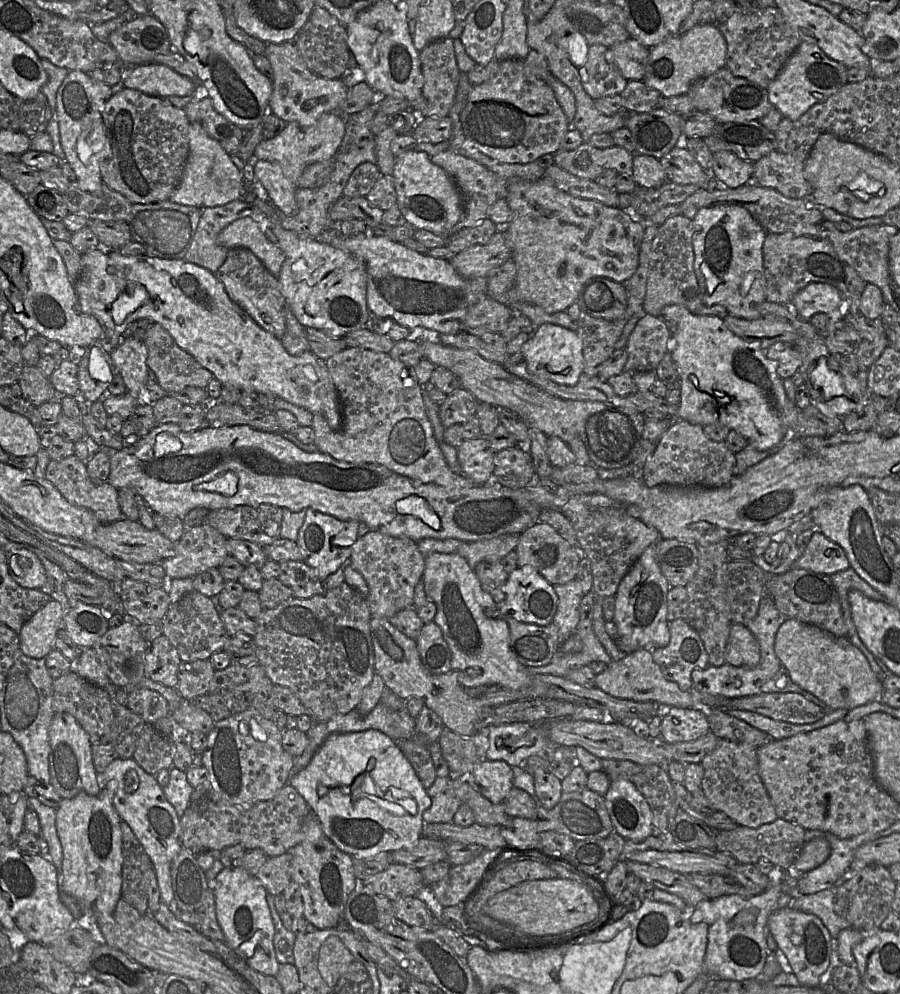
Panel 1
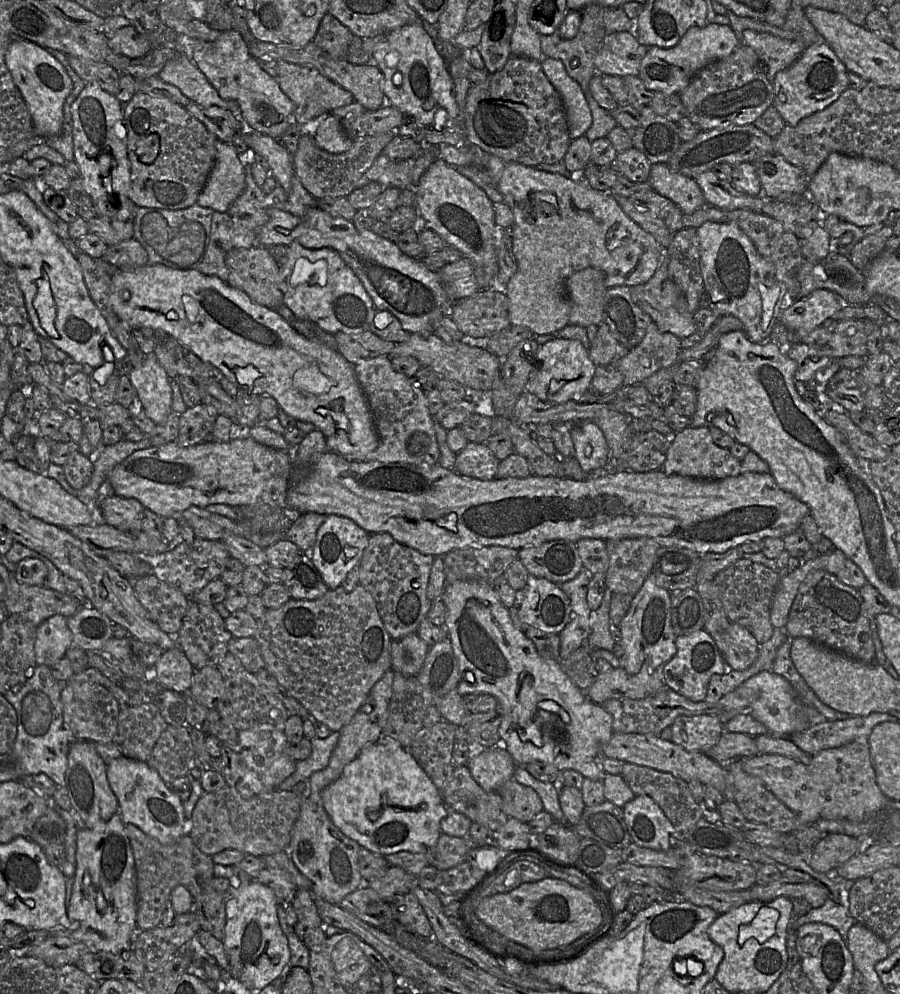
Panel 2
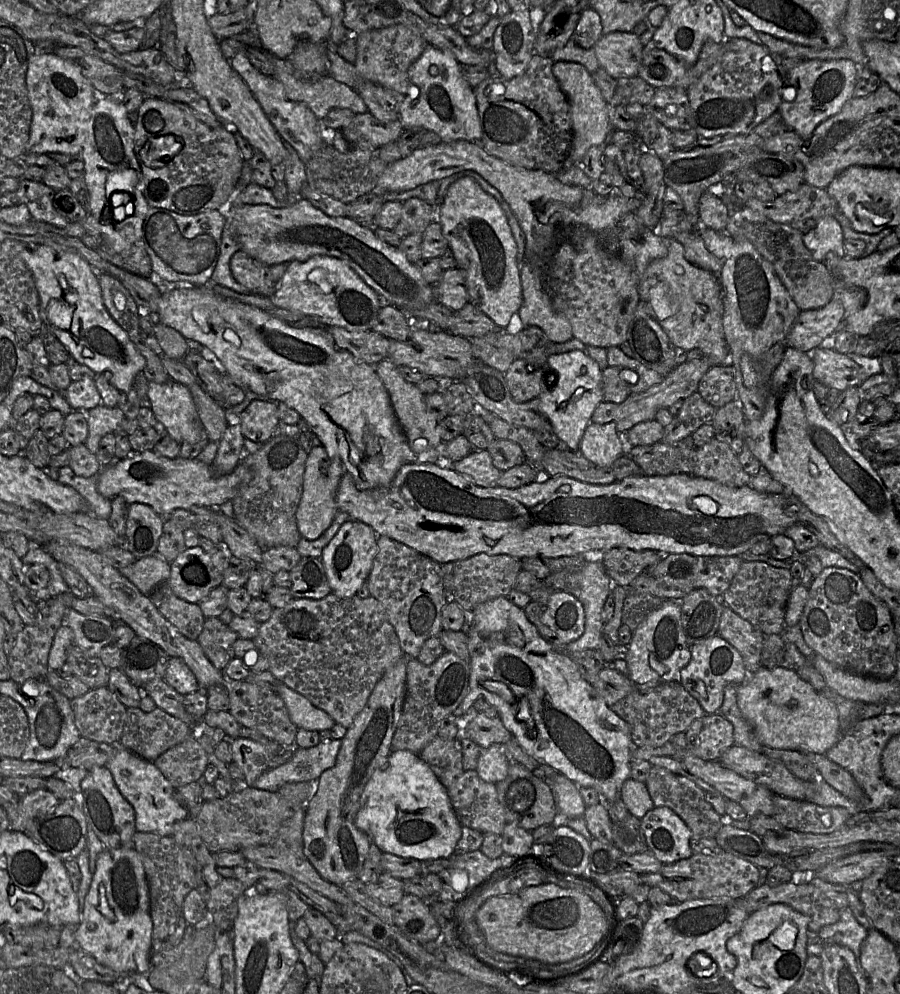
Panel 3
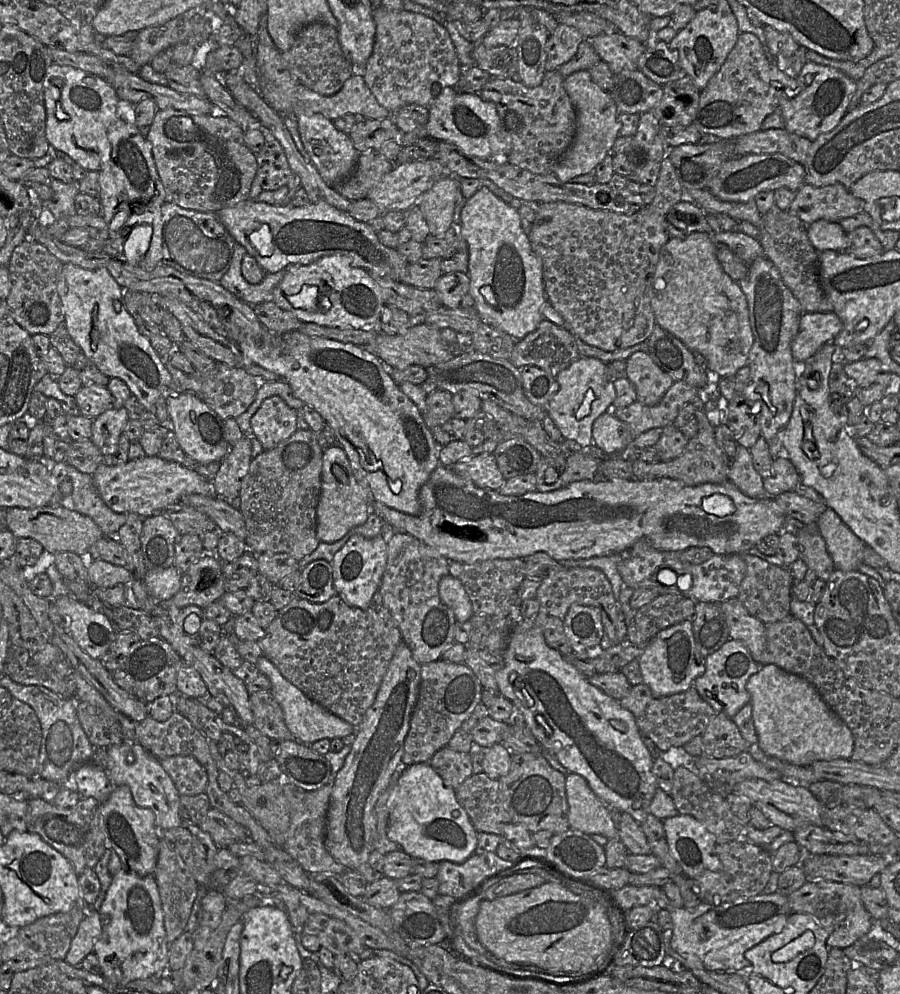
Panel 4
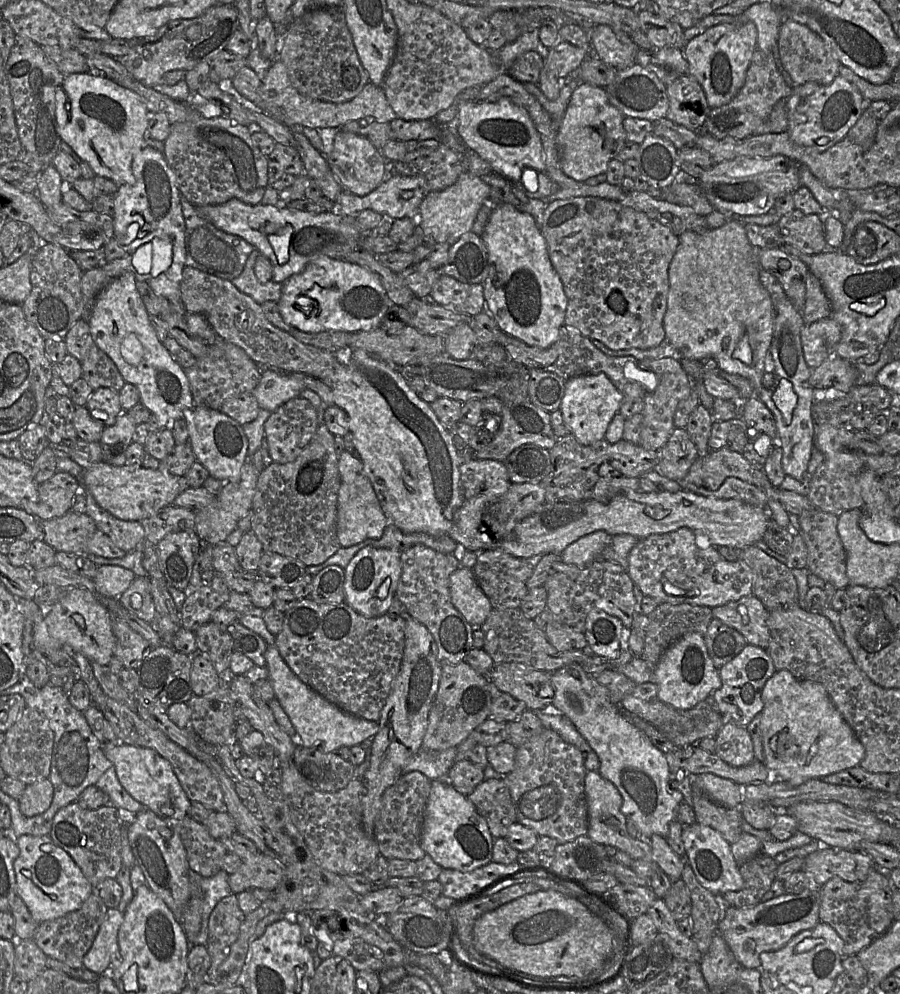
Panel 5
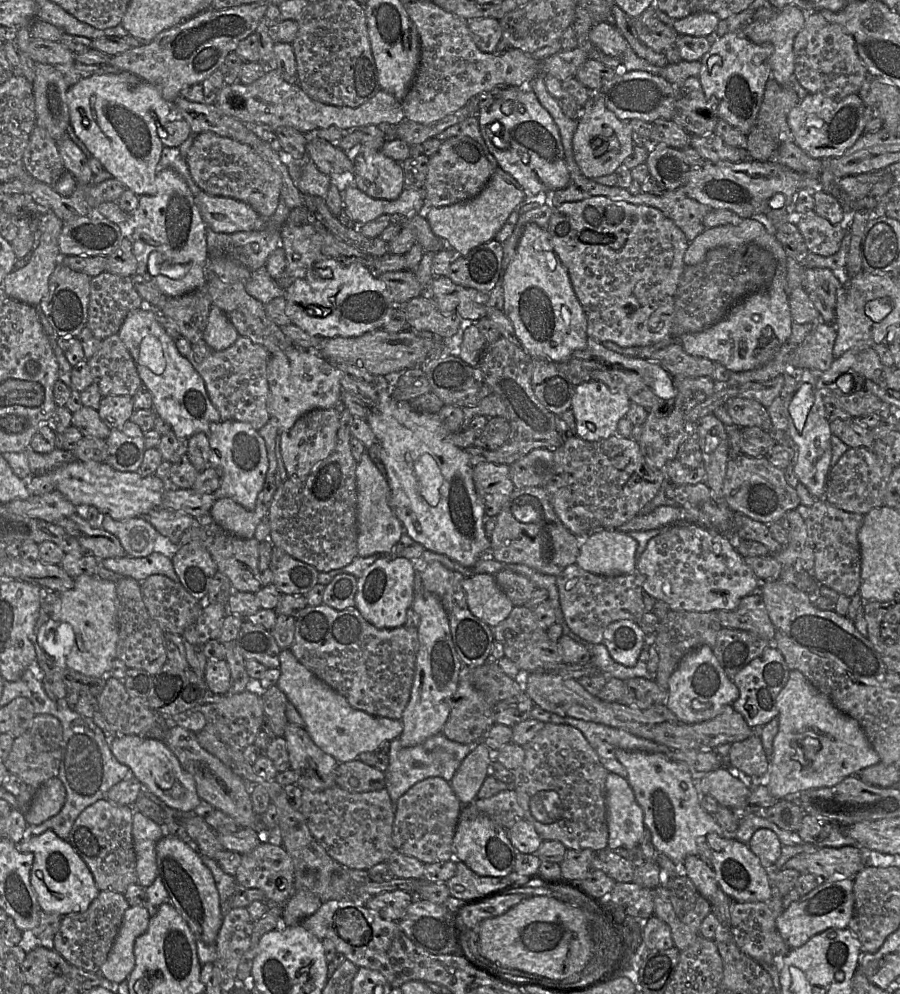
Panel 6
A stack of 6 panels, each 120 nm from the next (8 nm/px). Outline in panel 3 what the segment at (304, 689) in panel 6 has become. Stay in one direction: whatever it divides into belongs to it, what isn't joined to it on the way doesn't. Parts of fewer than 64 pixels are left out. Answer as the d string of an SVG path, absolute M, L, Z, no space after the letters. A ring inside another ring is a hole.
M279 683L277 692L283 700L290 720L298 729L310 731L330 730L336 723L323 710L315 707L307 698Z

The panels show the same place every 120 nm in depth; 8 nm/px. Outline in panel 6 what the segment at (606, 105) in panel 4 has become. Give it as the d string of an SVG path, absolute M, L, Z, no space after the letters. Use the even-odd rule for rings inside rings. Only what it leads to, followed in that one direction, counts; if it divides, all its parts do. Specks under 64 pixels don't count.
M594 92L582 107L572 146L573 157L582 174L589 179L594 179L614 173L632 153L634 143L627 123L609 111L599 93Z

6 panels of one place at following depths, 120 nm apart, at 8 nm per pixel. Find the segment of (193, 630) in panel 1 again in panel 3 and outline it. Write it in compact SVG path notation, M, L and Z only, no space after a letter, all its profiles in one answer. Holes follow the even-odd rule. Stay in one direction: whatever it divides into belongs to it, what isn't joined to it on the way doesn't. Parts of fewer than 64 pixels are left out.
M211 617L205 619L203 630L196 641L214 667L223 671L235 657L233 644L237 639L238 635L219 617Z

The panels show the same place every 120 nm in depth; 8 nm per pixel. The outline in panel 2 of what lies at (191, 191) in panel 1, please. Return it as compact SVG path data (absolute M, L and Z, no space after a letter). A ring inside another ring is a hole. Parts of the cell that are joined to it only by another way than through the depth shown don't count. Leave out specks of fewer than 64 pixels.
M217 142L216 158L196 204L217 212L227 211L245 188L243 165L230 143Z

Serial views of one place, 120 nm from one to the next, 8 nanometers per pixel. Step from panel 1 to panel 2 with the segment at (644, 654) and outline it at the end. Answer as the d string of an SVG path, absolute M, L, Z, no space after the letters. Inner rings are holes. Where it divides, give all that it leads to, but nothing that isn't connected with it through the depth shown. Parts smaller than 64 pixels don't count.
M643 666L639 673L631 675L624 668L612 668L607 673L598 674L593 684L587 689L587 696L596 704L603 705L609 699L630 698L643 699L659 692L664 686L662 670Z

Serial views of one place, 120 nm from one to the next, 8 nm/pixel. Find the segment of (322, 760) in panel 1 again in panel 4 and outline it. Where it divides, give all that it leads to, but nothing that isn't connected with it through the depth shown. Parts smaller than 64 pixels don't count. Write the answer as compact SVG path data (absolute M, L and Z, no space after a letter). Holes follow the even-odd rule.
M413 763L404 767L391 791L387 807L388 837L412 858L462 863L475 853L477 831L458 803L455 790L444 783L429 763Z

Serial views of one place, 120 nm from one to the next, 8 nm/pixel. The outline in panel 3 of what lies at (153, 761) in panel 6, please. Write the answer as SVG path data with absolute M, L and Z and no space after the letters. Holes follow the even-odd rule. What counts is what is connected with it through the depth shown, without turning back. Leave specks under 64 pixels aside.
M116 745L116 751L105 767L111 772L121 794L134 808L135 827L138 832L171 836L174 825L187 817L186 808L176 799L175 788L153 762Z

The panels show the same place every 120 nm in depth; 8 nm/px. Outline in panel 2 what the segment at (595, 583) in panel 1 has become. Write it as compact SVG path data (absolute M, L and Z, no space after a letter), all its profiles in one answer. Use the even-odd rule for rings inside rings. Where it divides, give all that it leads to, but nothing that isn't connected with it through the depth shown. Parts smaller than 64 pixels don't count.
M649 538L605 541L609 555L606 589L613 594L635 595L652 574L660 546Z

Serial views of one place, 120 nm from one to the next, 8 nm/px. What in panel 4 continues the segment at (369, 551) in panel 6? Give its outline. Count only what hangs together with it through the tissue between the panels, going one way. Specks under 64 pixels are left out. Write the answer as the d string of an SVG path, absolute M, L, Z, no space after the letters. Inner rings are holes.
M338 445L326 449L323 454L322 487L317 506L317 537L325 543L334 543L342 539L352 529L363 525L372 513L372 504L376 501L367 484L362 484L355 476L345 451Z

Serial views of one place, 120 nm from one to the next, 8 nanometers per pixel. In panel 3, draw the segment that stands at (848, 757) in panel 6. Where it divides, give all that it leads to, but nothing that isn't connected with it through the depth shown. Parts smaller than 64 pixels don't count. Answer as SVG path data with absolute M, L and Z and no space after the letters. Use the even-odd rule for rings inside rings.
M759 667L748 675L744 683L738 685L736 695L743 717L751 724L762 746L825 755L841 737L841 725L834 703L791 670Z

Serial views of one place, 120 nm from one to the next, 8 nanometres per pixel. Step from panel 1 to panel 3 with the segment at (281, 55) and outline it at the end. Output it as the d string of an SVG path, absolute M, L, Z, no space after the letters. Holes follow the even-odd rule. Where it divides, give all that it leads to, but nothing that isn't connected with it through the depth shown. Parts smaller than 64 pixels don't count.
M269 52L268 54L274 64L274 77L283 85L287 98L295 102L306 103L317 119L322 120L334 108L350 109L355 114L368 112L363 98L355 89L330 76L316 80L305 80L294 71L288 59L278 59Z

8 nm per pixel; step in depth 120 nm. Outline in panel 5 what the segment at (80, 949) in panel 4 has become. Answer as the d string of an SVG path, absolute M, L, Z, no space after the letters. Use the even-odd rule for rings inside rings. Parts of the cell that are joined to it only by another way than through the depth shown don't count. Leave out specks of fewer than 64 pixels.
M109 908L95 940L83 958L83 967L98 975L107 975L119 959L118 932L124 912Z

